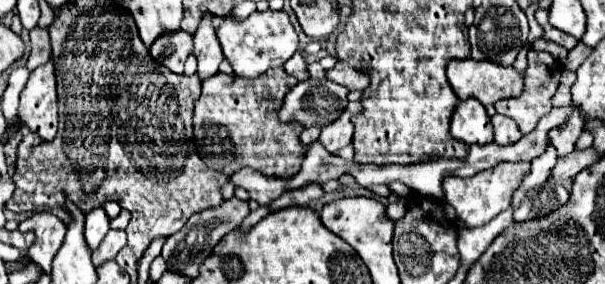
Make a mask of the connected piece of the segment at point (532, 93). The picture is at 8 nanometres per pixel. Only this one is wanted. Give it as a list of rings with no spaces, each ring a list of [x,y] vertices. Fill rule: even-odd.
[[[528,50],[528,68],[524,72],[524,90],[518,98],[504,98],[502,102],[496,102],[496,112],[510,116],[512,120],[516,120],[518,128],[522,130],[522,134],[528,134],[534,130],[534,126],[538,124],[538,120],[542,118],[542,114],[548,114],[552,110],[550,98],[558,88],[558,80],[560,80],[560,64],[548,54],[548,52],[536,52],[536,50]]]

